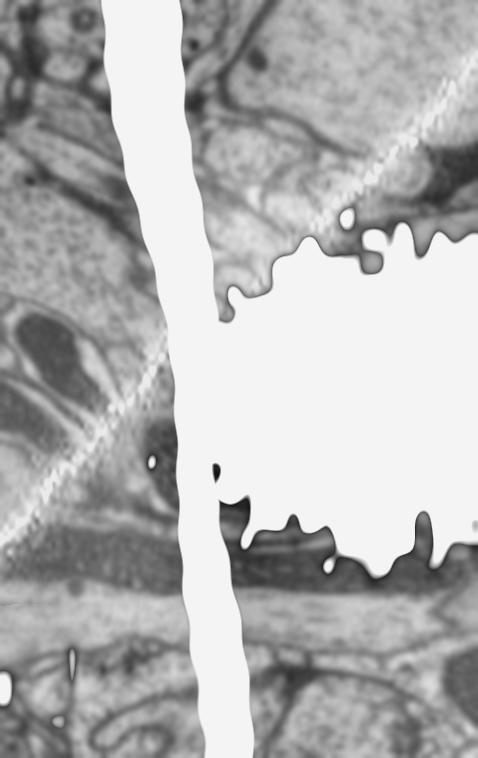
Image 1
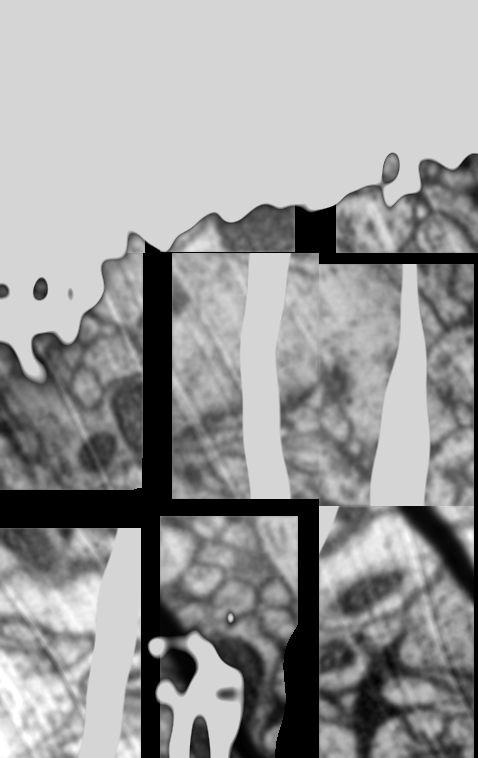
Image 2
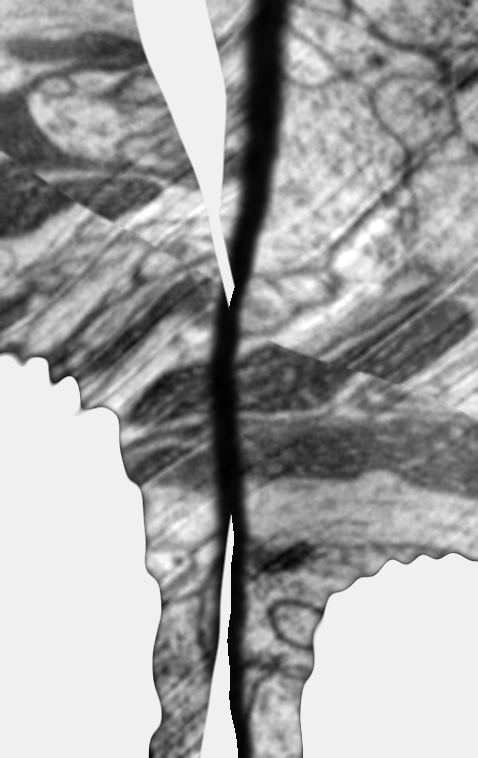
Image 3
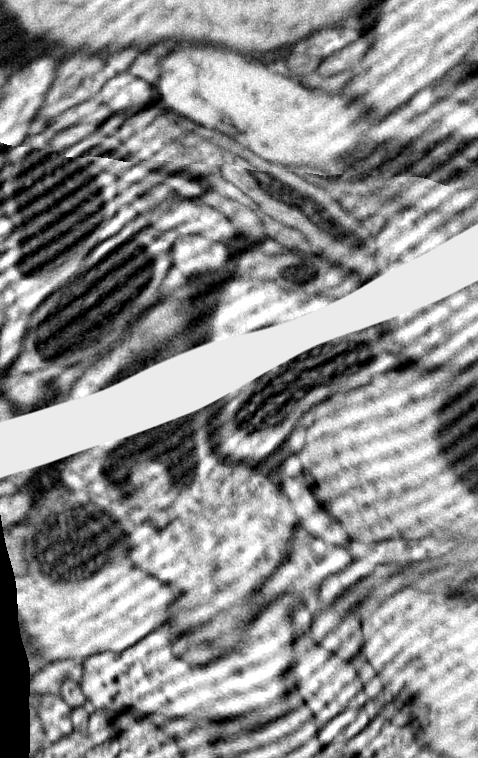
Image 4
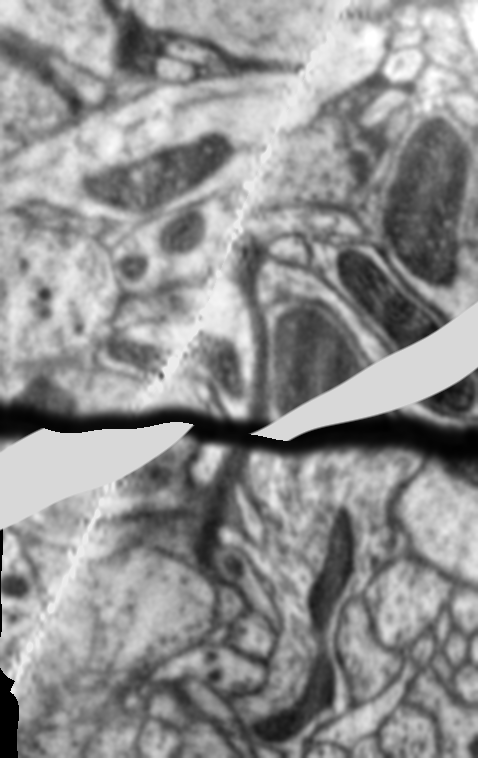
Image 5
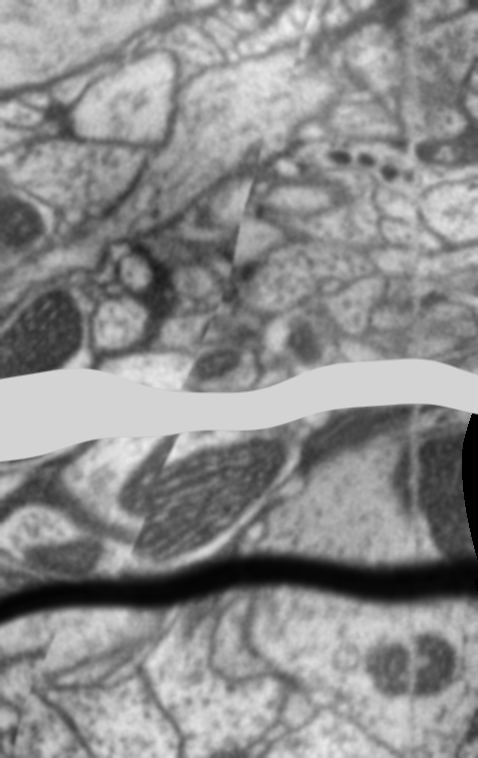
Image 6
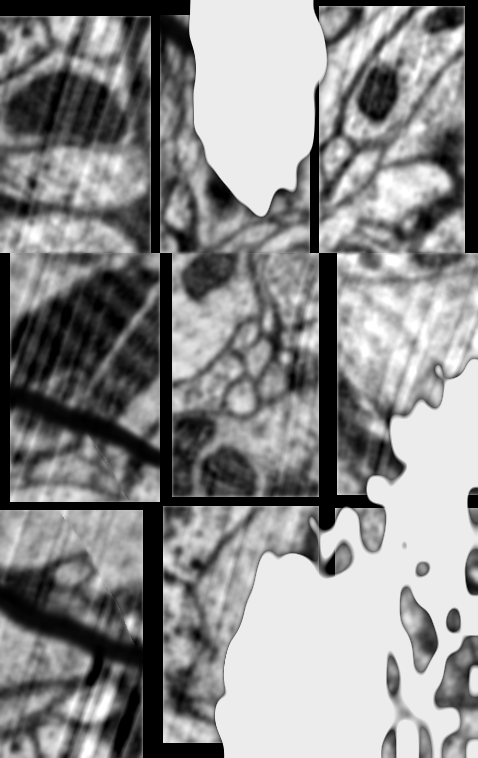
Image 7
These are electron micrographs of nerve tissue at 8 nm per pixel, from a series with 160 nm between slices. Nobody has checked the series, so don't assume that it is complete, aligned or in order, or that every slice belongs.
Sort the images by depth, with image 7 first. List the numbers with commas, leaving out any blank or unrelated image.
7, 2, 5, 4, 6, 1, 3

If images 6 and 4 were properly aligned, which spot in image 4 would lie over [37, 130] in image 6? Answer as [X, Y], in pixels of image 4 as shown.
[142, 109]

